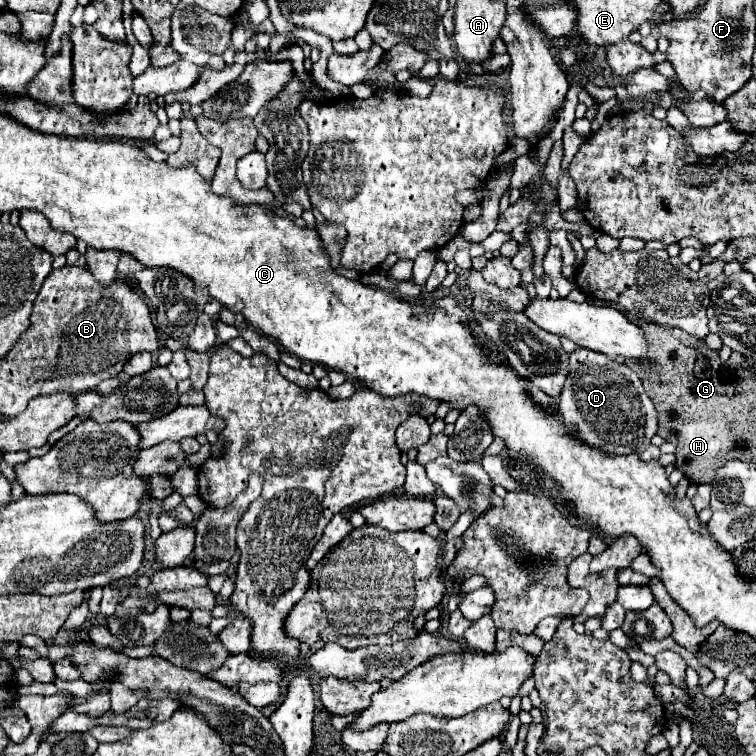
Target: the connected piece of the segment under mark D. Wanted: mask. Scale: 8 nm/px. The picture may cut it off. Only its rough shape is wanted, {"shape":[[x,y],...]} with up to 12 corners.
{"shape":[[570,352],[562,420],[608,454],[640,454],[656,408],[622,362]]}

